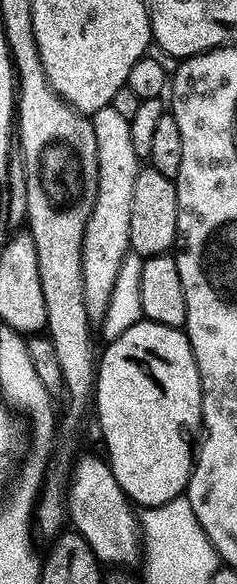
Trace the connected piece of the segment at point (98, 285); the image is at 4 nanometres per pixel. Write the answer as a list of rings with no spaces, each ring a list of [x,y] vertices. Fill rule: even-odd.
[[[111,105],[93,112],[92,122],[96,133],[96,161],[98,162],[98,188],[88,225],[82,242],[82,284],[86,315],[92,321],[106,316],[108,301],[120,273],[120,265],[130,251],[128,217],[132,213],[132,185],[140,170],[140,156],[132,146],[132,129],[127,112],[117,111]]]

